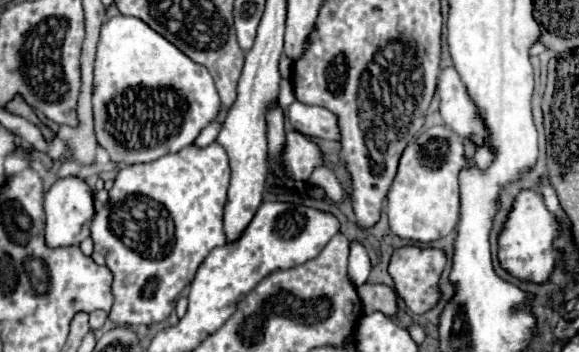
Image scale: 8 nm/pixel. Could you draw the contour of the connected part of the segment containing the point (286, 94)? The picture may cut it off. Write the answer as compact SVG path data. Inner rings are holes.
M281 78L281 84L279 84L279 96L277 96L281 108L285 110L285 106L289 106L289 102L295 100L295 94L293 94L293 88L291 88L291 82L287 78Z

